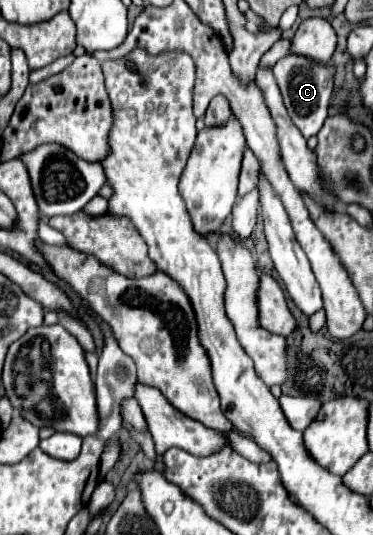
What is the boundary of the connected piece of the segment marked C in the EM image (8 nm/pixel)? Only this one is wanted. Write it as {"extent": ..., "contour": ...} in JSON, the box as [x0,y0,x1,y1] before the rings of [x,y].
{"extent":[274,55,334,139],"contour":[[[286,55],[284,59],[280,59],[274,65],[274,75],[276,75],[278,87],[282,91],[282,97],[284,97],[292,123],[300,129],[300,133],[306,139],[310,139],[312,135],[316,135],[322,129],[324,119],[328,117],[328,101],[332,97],[334,69],[330,65],[318,65],[306,57]]]}

